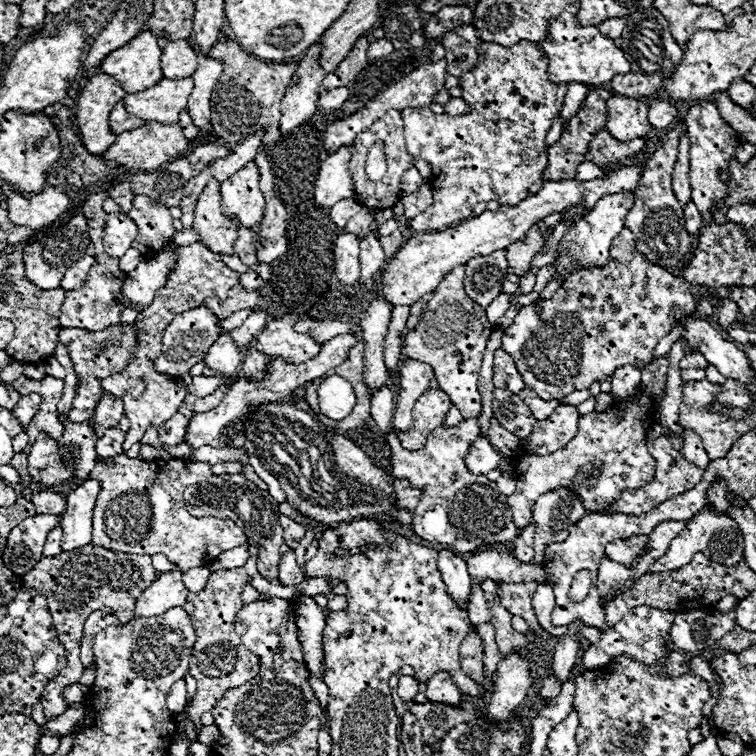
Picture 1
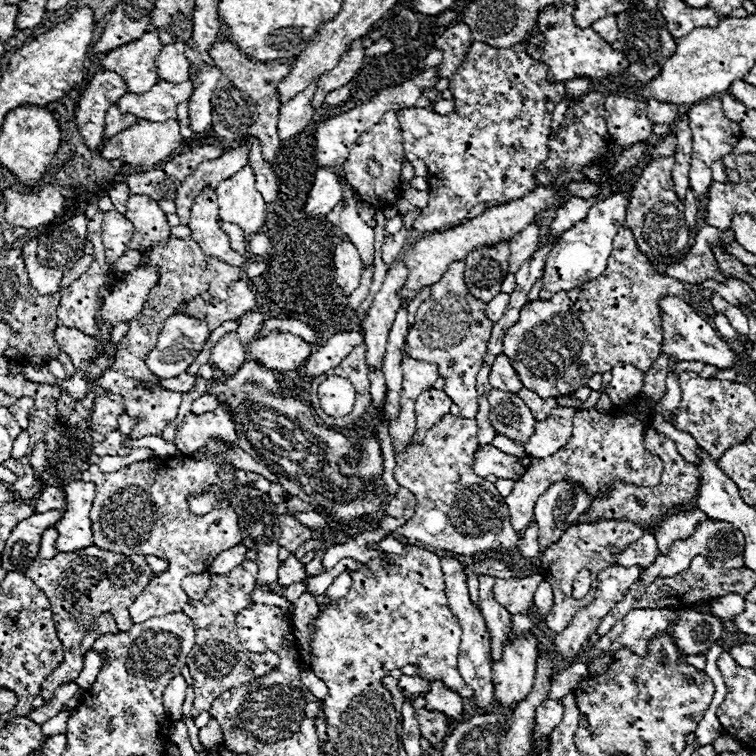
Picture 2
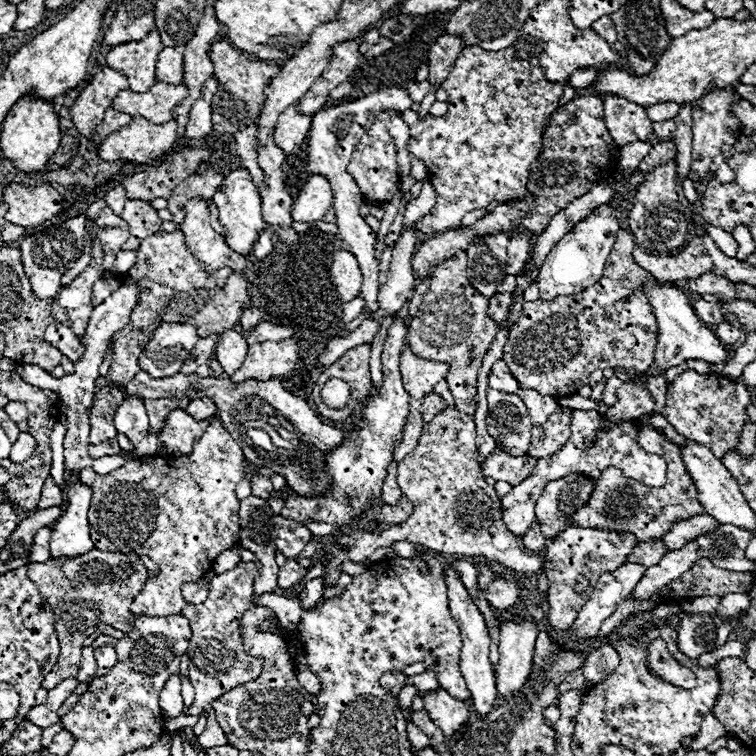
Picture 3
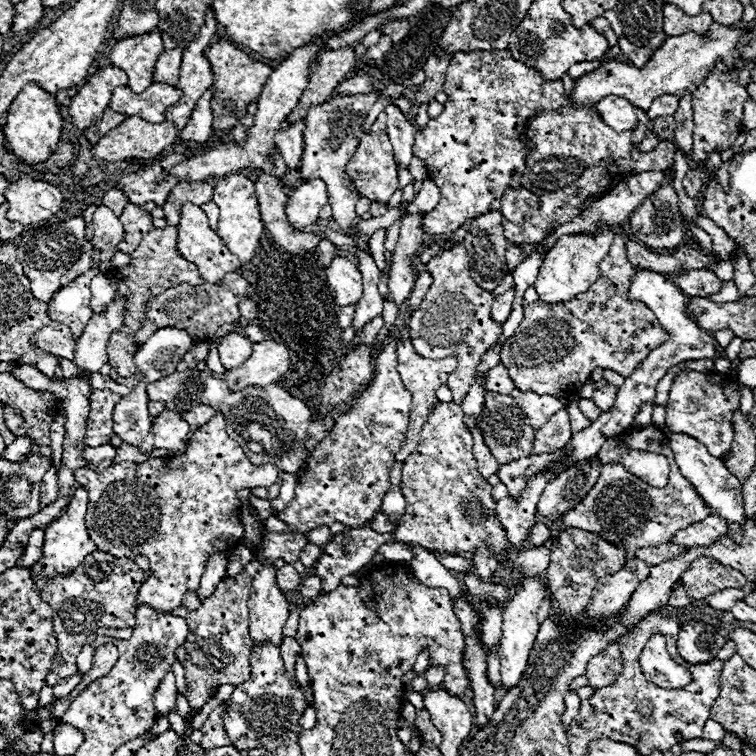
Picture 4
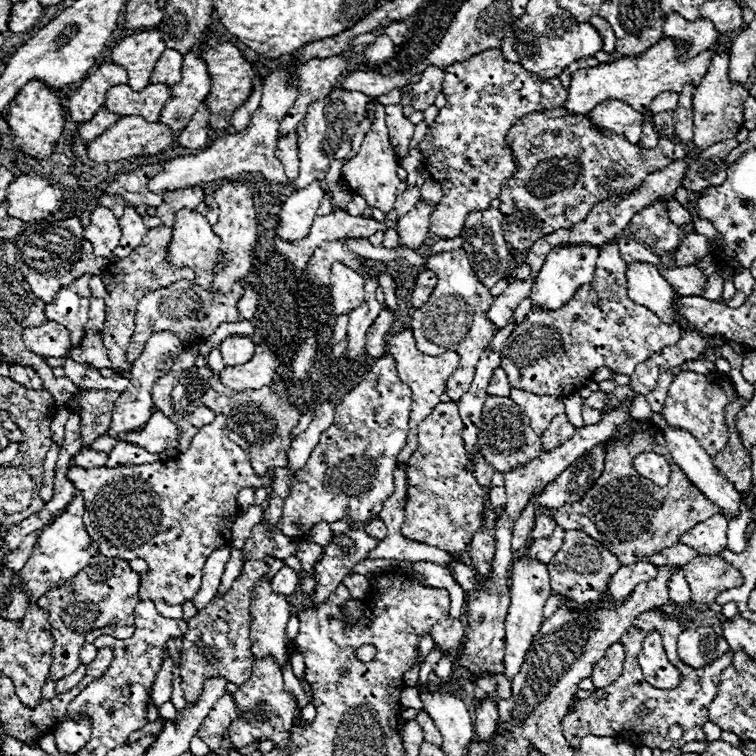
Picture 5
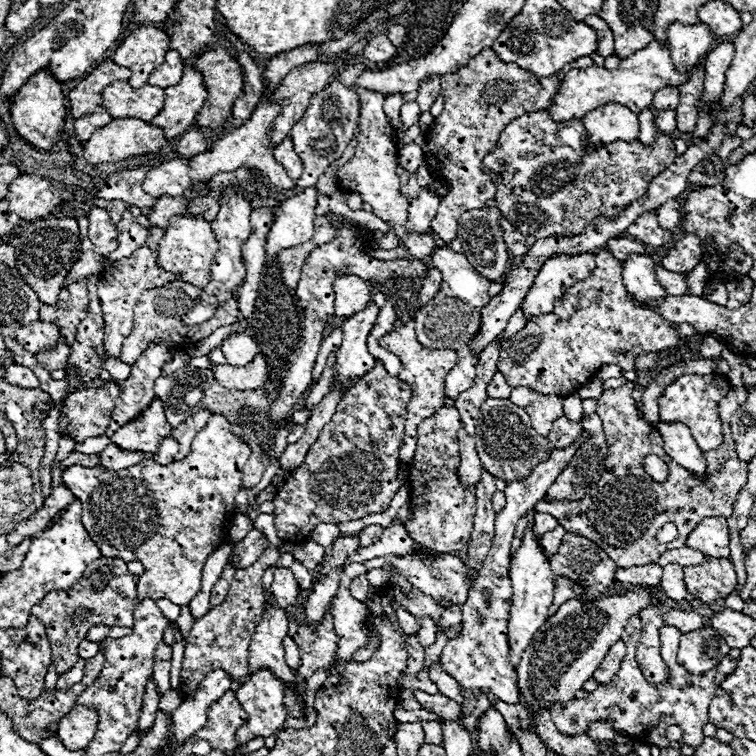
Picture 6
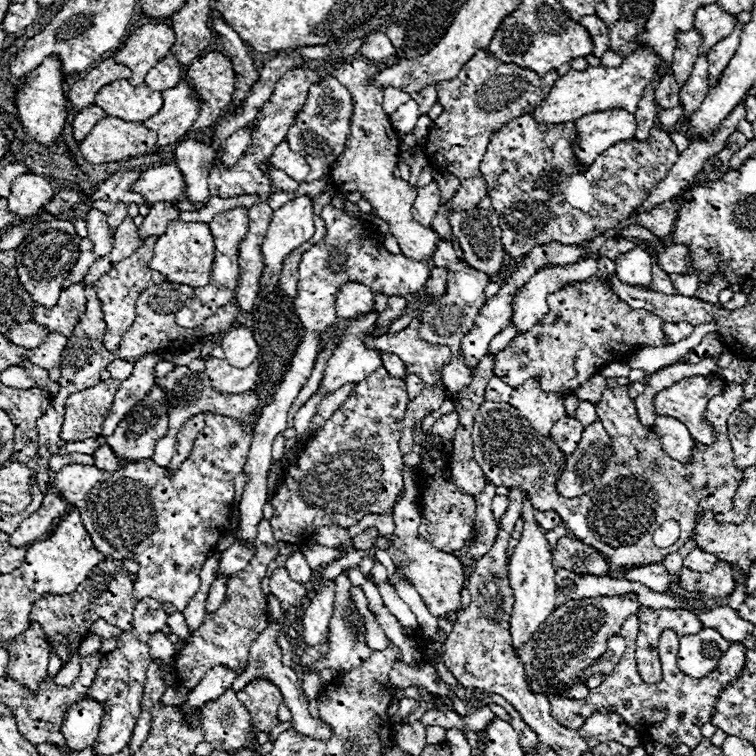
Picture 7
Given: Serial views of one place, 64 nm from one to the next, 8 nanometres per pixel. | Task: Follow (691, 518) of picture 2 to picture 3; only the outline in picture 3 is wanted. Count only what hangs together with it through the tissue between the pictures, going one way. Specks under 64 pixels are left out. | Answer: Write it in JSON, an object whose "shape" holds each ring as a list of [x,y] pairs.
{"shape":[[[694,516],[694,520],[682,520],[678,524],[674,524],[674,528],[662,538],[662,542],[666,544],[666,548],[670,550],[678,550],[682,546],[686,546],[688,542],[696,540],[698,536],[706,534],[706,532],[714,532],[720,526],[720,522],[716,522],[712,516]]]}

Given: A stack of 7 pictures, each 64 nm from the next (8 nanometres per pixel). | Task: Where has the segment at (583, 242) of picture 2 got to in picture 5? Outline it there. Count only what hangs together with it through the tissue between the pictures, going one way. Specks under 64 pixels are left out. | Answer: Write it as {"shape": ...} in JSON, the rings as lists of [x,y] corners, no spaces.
{"shape":[[[588,244],[570,246],[570,248],[566,248],[566,246],[554,248],[548,254],[548,258],[544,260],[544,266],[540,268],[540,272],[534,280],[534,286],[532,286],[532,292],[530,292],[532,304],[540,306],[542,310],[556,310],[556,308],[564,306],[582,284],[588,284],[594,278],[596,260],[598,260],[600,250],[602,248],[594,248],[594,246],[588,246]]]}

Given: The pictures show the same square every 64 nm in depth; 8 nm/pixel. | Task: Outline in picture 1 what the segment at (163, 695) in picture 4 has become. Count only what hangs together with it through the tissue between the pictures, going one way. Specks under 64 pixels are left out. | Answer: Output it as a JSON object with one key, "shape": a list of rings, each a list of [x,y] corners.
{"shape":[[[178,680],[178,682],[170,688],[170,692],[168,692],[168,696],[166,696],[166,706],[168,706],[168,710],[170,710],[174,716],[178,716],[178,714],[184,710],[186,696],[188,696],[188,692],[186,692],[186,682],[184,682],[184,680]]]}

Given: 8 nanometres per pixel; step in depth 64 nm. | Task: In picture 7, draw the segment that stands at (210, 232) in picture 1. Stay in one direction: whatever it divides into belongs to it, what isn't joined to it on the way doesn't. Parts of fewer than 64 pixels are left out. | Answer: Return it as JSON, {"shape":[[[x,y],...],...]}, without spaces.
{"shape":[[[172,220],[168,224],[168,230],[154,244],[154,258],[150,260],[150,268],[166,276],[168,282],[188,284],[192,288],[198,288],[206,286],[210,280],[212,258],[214,258],[214,240],[208,224]]]}

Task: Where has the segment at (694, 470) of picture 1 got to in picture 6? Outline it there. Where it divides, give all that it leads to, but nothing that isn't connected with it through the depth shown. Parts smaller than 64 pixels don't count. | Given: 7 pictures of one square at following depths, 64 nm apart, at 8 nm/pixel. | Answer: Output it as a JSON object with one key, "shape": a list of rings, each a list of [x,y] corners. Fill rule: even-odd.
{"shape":[[[628,382],[616,390],[604,390],[604,394],[598,400],[596,414],[602,418],[604,434],[608,440],[608,456],[606,456],[606,470],[600,478],[600,492],[598,492],[598,506],[594,506],[594,500],[590,496],[584,496],[582,500],[552,500],[540,498],[536,502],[536,512],[550,512],[552,516],[558,516],[558,522],[578,536],[584,536],[598,544],[620,568],[628,566],[644,566],[656,562],[666,550],[682,548],[686,546],[688,534],[694,530],[696,524],[700,524],[706,516],[730,516],[734,510],[736,496],[740,488],[746,484],[748,478],[748,464],[740,462],[734,450],[732,432],[728,426],[730,416],[746,402],[748,390],[740,386],[732,386],[732,390],[720,400],[718,418],[722,422],[722,444],[716,450],[702,452],[706,460],[706,472],[704,476],[696,476],[688,472],[686,468],[678,466],[676,462],[664,452],[662,438],[648,436],[652,432],[652,426],[646,424],[636,410],[636,402],[632,398],[634,384]],[[648,454],[660,456],[668,466],[668,478],[666,482],[658,484],[654,482],[642,466],[642,460]],[[674,522],[678,526],[680,536],[670,542],[668,546],[660,546],[656,542],[656,532],[666,524]]]}

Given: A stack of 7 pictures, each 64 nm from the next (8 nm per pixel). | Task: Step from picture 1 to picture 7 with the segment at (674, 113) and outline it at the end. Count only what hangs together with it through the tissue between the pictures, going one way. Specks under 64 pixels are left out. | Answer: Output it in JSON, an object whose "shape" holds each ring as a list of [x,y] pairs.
{"shape":[[[670,74],[662,76],[658,88],[656,88],[656,104],[662,106],[662,108],[674,108],[680,104],[680,98],[678,98],[678,84]]]}

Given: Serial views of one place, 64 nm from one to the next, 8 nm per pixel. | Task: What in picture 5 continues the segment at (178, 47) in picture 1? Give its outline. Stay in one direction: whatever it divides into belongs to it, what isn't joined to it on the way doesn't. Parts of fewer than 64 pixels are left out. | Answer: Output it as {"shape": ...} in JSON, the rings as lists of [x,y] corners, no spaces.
{"shape":[[[166,50],[162,54],[162,62],[156,64],[150,84],[166,84],[172,86],[182,78],[182,54],[178,50]]]}

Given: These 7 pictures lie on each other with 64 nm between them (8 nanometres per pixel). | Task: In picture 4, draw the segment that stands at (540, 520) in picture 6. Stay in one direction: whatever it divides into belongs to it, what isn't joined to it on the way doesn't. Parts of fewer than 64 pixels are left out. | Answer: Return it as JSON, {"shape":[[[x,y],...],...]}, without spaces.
{"shape":[[[536,522],[530,536],[528,536],[528,544],[534,546],[534,544],[542,544],[542,540],[548,540],[552,536],[552,530],[544,524],[544,522]]]}

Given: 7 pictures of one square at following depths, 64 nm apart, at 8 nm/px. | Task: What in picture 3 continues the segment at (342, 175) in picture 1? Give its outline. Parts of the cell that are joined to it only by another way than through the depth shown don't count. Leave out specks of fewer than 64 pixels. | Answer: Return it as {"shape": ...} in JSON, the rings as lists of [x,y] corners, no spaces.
{"shape":[[[310,176],[298,196],[292,200],[292,220],[312,222],[320,220],[332,206],[332,188],[324,176]]]}

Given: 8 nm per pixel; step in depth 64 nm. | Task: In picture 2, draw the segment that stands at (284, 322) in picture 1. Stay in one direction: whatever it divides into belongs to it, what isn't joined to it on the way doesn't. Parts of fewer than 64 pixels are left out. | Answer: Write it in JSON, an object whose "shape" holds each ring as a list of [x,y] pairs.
{"shape":[[[272,332],[270,336],[260,338],[260,340],[252,340],[248,344],[248,358],[264,364],[268,370],[278,370],[278,372],[280,370],[294,370],[294,364],[302,364],[308,356],[310,356],[310,344],[294,334]]]}

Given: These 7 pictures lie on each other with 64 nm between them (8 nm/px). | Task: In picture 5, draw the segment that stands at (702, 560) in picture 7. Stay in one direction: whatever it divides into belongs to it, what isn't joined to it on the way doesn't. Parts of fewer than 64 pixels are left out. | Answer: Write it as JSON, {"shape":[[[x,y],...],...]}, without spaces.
{"shape":[[[676,544],[674,548],[664,548],[662,552],[658,552],[658,556],[652,556],[650,562],[652,564],[658,564],[658,566],[670,566],[670,564],[676,564],[676,566],[686,566],[690,560],[694,560],[698,556],[696,550],[692,550],[690,546],[686,544]]]}

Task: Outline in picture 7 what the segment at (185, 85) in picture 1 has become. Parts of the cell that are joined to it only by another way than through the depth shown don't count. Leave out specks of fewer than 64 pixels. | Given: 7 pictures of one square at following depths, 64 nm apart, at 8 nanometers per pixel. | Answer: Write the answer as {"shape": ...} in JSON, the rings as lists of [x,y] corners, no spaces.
{"shape":[[[116,80],[114,84],[106,84],[106,88],[102,88],[96,96],[94,96],[94,104],[100,106],[108,116],[116,116],[122,118],[126,122],[144,122],[150,116],[154,116],[160,108],[162,108],[162,94],[160,92],[152,92],[146,84],[140,86],[132,86],[128,80]]]}

